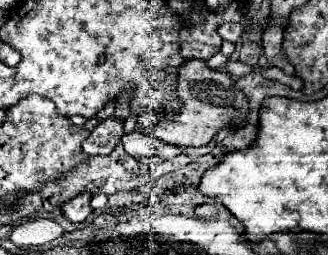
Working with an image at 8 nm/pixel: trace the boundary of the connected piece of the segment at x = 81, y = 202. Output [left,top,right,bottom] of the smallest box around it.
[62,192,92,222]

